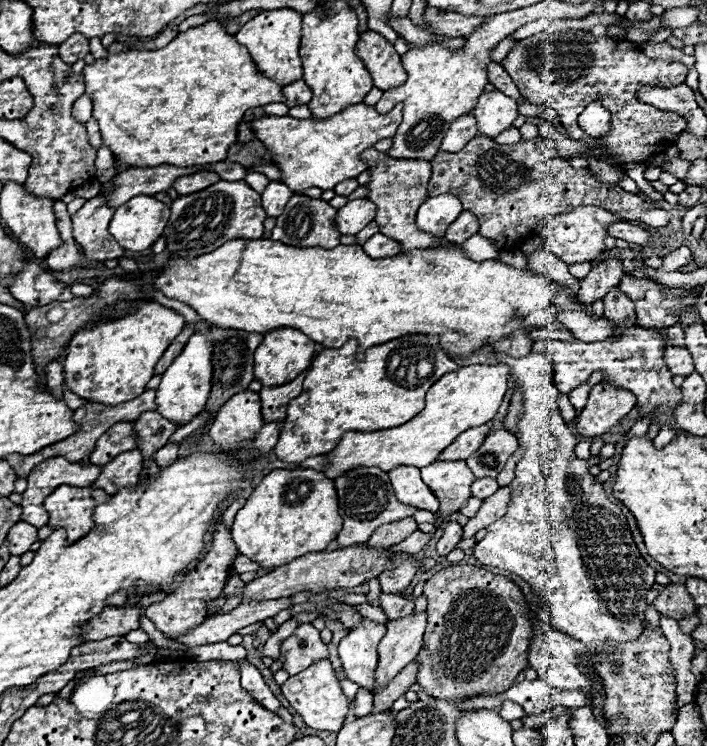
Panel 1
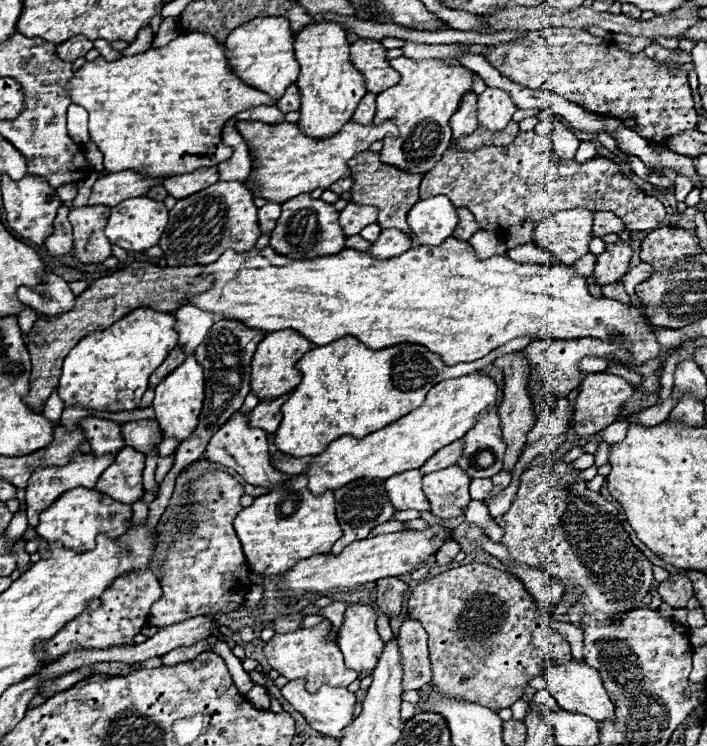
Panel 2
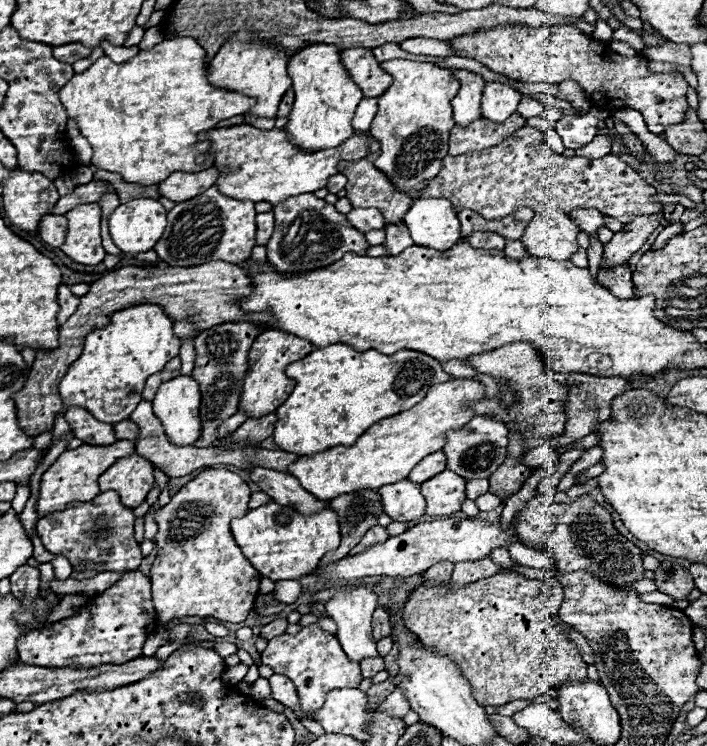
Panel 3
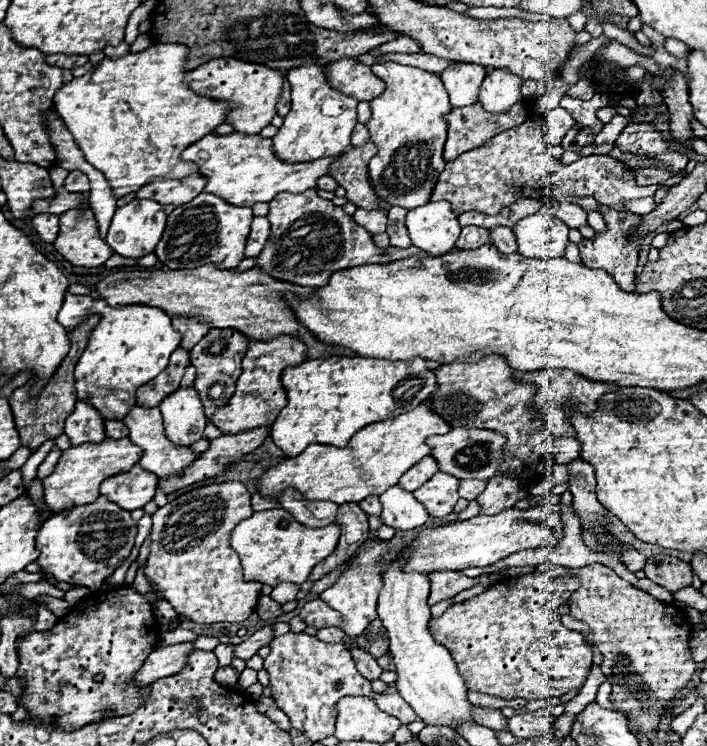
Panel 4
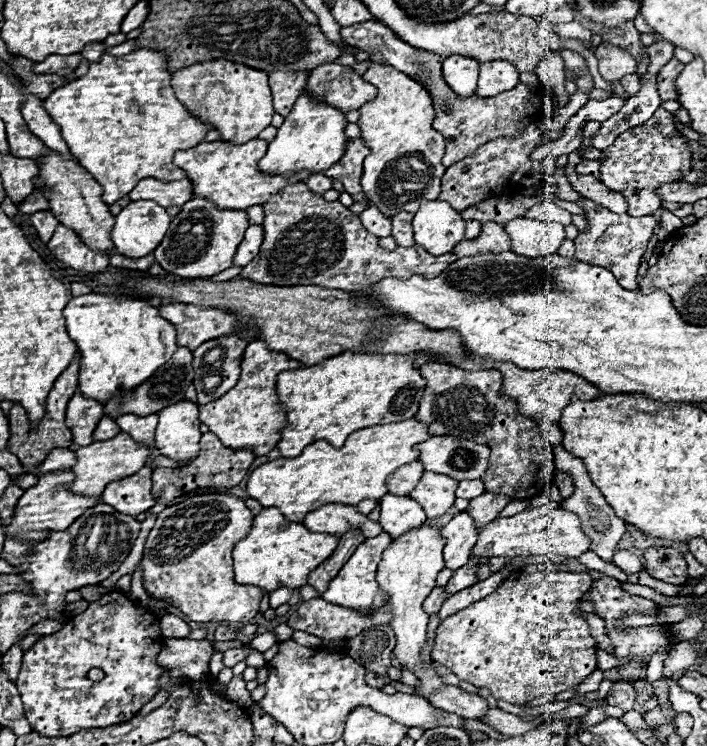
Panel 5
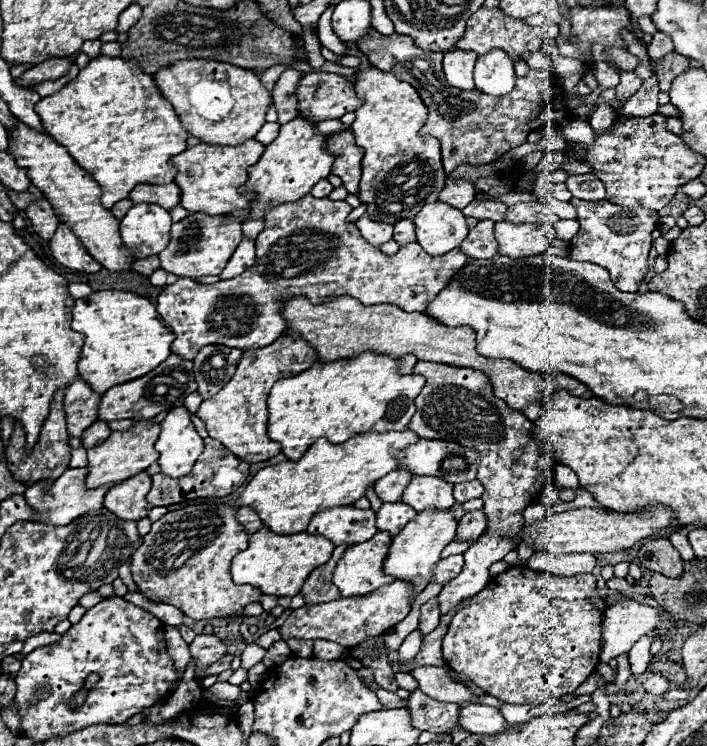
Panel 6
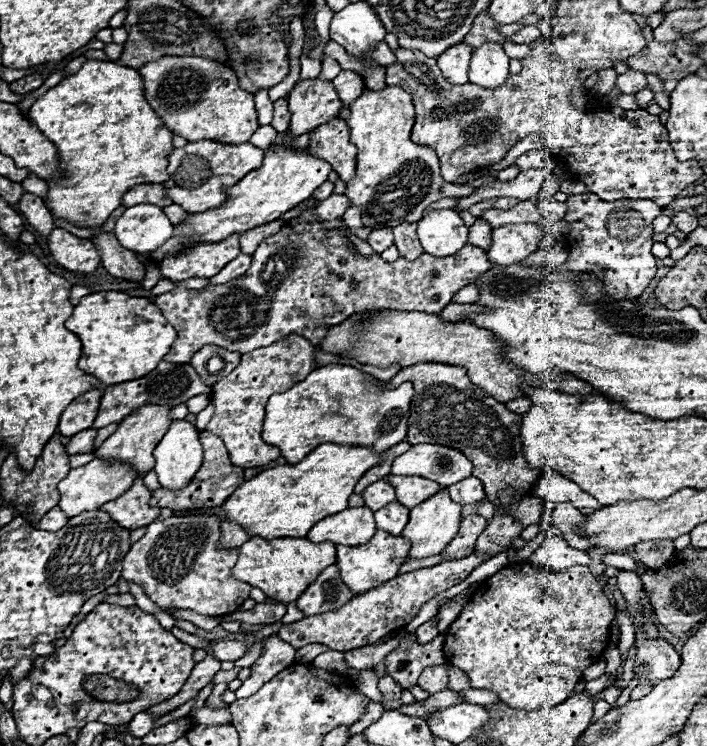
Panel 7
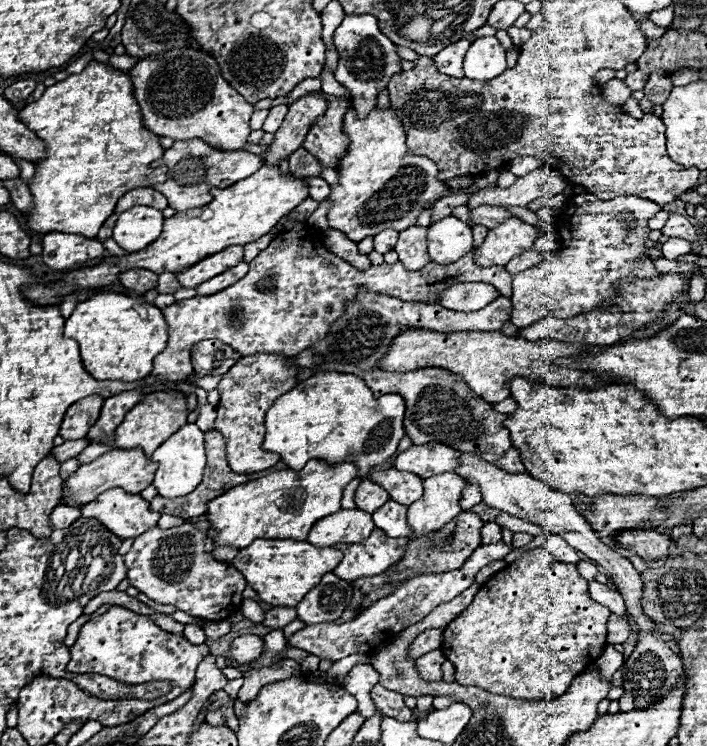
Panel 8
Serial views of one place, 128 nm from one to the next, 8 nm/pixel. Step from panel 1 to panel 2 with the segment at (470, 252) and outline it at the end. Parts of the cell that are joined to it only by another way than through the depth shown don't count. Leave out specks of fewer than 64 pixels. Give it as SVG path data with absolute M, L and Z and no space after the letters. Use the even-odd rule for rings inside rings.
M478 230L476 236L472 236L472 240L468 240L468 242L474 246L478 258L482 258L482 260L490 258L490 256L496 256L496 254L506 254L506 250L508 250L504 238L496 232Z

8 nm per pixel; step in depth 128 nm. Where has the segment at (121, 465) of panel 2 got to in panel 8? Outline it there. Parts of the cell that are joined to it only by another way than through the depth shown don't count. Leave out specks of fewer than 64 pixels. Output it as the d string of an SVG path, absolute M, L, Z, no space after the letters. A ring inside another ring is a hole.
M120 488L104 492L100 500L86 504L82 516L100 520L100 524L122 540L144 534L148 528L154 528L160 518L160 514L150 512L148 502L140 498L140 494L128 494Z

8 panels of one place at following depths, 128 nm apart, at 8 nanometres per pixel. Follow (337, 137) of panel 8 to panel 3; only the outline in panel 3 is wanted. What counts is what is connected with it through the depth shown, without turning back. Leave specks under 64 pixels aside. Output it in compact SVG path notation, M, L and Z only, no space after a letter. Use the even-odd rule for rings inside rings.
M370 152L356 164L340 164L340 174L348 178L346 198L358 208L378 208L388 224L402 224L412 200L408 194L396 192L388 178L374 168L376 158L378 154Z

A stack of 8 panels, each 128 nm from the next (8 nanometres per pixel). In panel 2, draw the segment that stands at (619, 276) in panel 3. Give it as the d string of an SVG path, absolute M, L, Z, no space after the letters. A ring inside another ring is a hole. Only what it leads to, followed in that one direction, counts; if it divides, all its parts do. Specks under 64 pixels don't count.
M620 278L616 284L602 286L602 296L614 298L614 300L620 300L620 302L630 302L630 296L624 290L624 278Z

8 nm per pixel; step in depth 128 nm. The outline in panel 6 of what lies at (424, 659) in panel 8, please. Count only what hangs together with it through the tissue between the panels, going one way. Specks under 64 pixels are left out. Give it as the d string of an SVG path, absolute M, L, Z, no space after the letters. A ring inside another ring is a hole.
M422 666L422 668L416 668L412 672L412 676L418 680L420 690L434 700L452 702L452 704L458 704L458 706L472 704L470 698L474 694L464 684L452 682L448 678L448 672L450 670L446 666Z

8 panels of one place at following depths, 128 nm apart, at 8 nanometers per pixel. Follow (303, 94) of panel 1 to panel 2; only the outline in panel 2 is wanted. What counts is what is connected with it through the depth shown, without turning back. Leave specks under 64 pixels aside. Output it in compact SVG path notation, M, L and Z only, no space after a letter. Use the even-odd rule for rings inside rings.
M292 84L288 86L288 90L284 92L284 96L278 100L278 108L288 114L288 112L296 112L300 108L300 92L298 92L298 86Z

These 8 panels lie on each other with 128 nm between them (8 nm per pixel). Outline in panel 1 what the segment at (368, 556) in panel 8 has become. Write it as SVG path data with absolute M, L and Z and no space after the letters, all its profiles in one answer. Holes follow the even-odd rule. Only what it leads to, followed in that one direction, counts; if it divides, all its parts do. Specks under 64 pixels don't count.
M362 618L362 622L340 640L338 654L348 680L368 690L374 688L374 670L378 664L376 646L384 638L384 632L384 624Z

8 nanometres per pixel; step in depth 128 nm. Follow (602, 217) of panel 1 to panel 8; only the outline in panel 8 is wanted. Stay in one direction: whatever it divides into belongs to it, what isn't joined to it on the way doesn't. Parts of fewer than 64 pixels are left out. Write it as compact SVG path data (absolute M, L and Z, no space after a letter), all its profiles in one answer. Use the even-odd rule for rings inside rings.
M512 216L492 228L486 240L474 248L474 262L482 268L506 266L514 256L530 250L538 238L534 226Z

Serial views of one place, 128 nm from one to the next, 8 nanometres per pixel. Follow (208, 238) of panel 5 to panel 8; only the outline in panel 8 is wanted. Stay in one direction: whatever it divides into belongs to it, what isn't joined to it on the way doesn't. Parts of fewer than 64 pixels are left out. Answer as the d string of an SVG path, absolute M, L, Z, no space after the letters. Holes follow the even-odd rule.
M232 246L232 248L226 248L224 252L218 252L218 254L212 254L204 260L200 260L198 264L190 266L188 270L176 274L178 276L178 282L184 286L184 288L196 288L196 284L202 284L204 280L210 280L212 276L218 276L220 272L240 264L244 252L242 252L242 246Z

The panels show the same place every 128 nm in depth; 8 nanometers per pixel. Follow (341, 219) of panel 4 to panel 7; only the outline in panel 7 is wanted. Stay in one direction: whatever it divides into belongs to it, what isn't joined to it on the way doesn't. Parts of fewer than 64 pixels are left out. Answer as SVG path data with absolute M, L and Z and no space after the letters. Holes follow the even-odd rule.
M306 200L306 204L308 208L302 216L288 220L282 232L258 246L248 272L238 280L202 290L182 290L176 286L172 292L154 300L164 318L178 332L176 342L164 356L166 362L188 364L192 354L204 344L216 344L246 354L270 346L294 332L318 346L330 326L342 324L352 314L368 308L438 314L460 288L472 284L476 276L492 268L486 252L470 244L456 256L434 258L422 254L414 262L398 258L390 264L378 254L372 258L354 256L342 230L326 230L316 220L314 208L318 202ZM266 296L270 296L268 306Z

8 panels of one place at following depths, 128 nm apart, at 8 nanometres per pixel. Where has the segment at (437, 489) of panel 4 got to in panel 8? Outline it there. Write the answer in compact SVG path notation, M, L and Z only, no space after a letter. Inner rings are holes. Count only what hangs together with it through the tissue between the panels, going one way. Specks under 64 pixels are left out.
M388 468L384 472L374 472L370 476L370 480L380 484L390 494L390 500L406 504L406 506L416 502L424 490L422 478L418 478L416 474L410 474L410 472L400 472L396 468Z

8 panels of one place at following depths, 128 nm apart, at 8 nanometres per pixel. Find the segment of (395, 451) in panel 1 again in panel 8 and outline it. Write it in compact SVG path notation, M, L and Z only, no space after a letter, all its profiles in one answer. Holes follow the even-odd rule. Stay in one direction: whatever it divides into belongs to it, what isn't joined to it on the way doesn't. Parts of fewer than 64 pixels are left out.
M308 460L308 464L300 472L272 472L264 478L230 488L216 500L208 502L206 518L210 522L210 528L218 532L214 544L234 546L240 550L258 538L306 540L316 520L340 510L342 490L352 478L356 478L354 464L340 464L332 468L322 460Z

